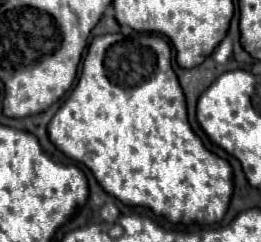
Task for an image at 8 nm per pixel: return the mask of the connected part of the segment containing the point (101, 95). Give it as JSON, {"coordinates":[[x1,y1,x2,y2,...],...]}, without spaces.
{"coordinates":[[116,32,116,34,102,34,102,36,96,36,92,40,92,44,88,46,88,54,84,58,84,64,82,64,82,74,80,74,80,80,78,84,74,86,74,90,70,92,68,100,60,106,60,110,54,114,50,126,48,126,48,134,50,134,50,140,72,160,76,162,82,162,84,166,88,166,96,180,100,182,100,186,116,196,118,200,122,200,124,204,132,204,132,206,146,206,150,208,154,214,158,216,166,216,172,224,190,224,190,222,198,222,198,224,214,224,214,222,220,222,228,210,228,204,230,204,230,198,232,198,232,188,234,188,234,176,232,176,232,166,228,160,216,156,214,152,210,152,204,142,200,140,200,136,196,136,196,132,192,130,190,122,188,122,188,110,186,110,186,98,184,98,184,92,180,88,180,82,178,82,178,76,172,68,172,48,168,44,166,38,158,36,158,34,148,34,148,32,130,32,130,34,122,34,122,32]]}

